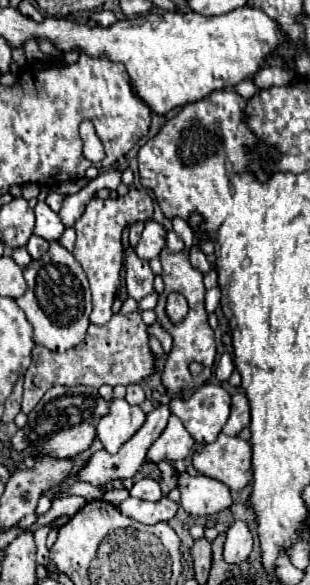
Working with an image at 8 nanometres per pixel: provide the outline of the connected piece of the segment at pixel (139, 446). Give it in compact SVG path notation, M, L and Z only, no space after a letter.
M158 404L148 416L146 416L146 422L144 422L144 426L120 448L120 452L118 454L108 454L106 450L100 450L100 452L96 452L96 454L92 454L92 458L88 460L88 466L78 474L78 480L82 480L82 482L90 482L92 486L98 486L98 488L104 488L108 482L112 482L112 480L116 480L116 478L120 478L120 480L124 480L124 478L132 478L138 470L140 470L140 466L144 464L144 456L146 456L146 450L152 446L152 442L164 432L164 428L166 428L166 424L168 424L168 418L172 416L172 412L170 412L170 406L168 404Z

